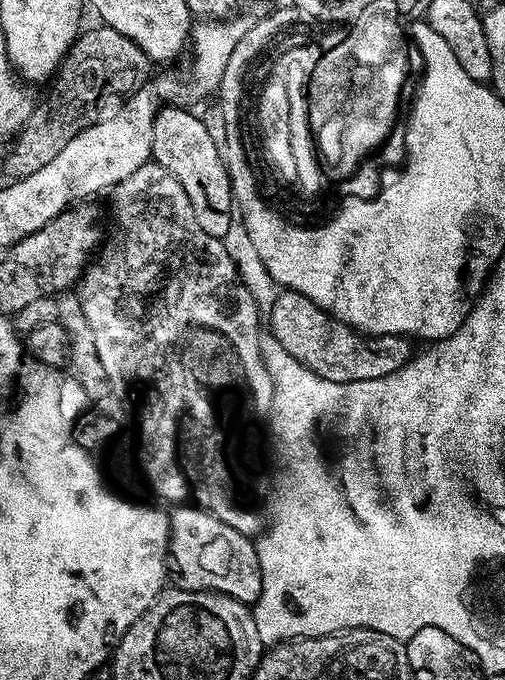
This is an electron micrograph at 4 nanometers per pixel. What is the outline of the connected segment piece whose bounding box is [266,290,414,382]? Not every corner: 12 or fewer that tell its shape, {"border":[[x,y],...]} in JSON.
{"border":[[284,290],[266,320],[330,382],[386,378],[414,355],[406,336],[373,336]]}

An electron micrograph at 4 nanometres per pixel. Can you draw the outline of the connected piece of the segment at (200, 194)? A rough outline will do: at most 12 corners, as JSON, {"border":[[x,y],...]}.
{"border":[[184,106],[154,118],[151,159],[211,236],[232,228],[221,145]]}

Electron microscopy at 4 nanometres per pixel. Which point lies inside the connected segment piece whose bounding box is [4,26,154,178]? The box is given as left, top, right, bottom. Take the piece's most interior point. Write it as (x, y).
(102, 63)

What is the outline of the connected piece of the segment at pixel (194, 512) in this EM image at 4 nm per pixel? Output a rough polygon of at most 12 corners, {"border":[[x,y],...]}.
{"border":[[199,506],[170,512],[179,583],[246,605],[262,594],[256,545]]}

